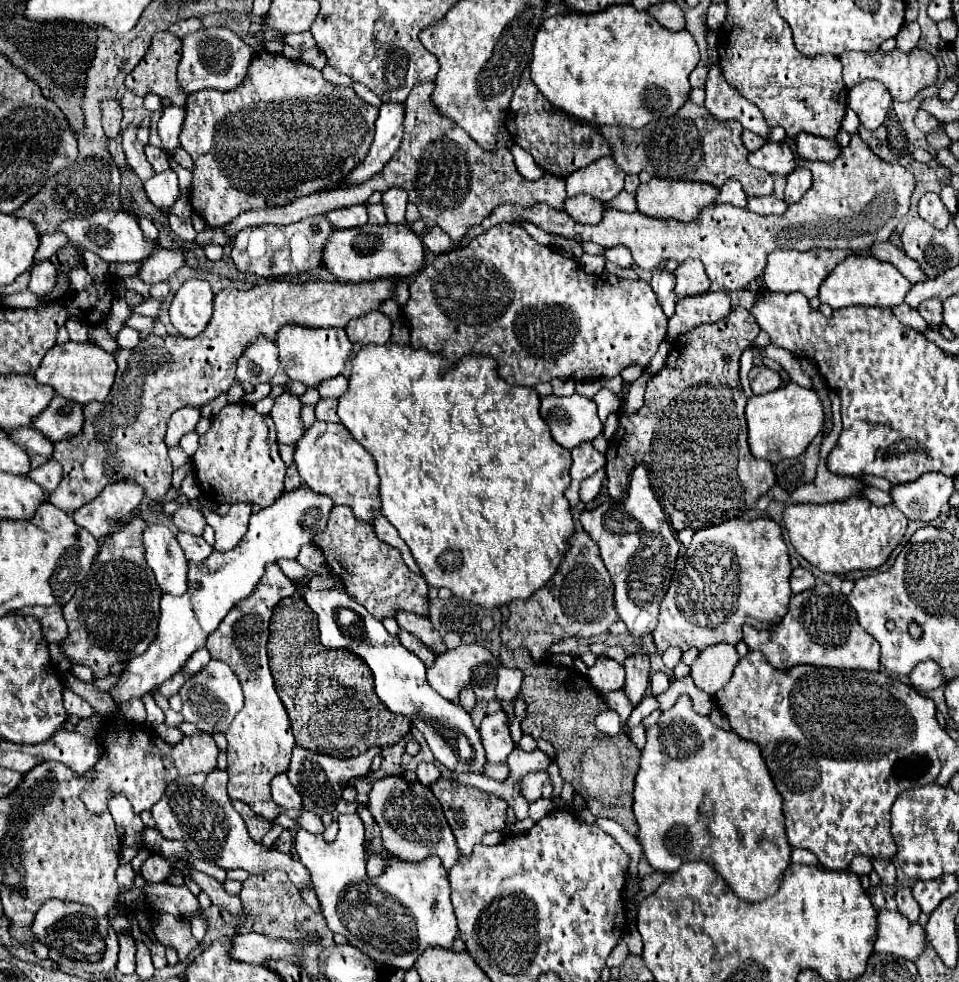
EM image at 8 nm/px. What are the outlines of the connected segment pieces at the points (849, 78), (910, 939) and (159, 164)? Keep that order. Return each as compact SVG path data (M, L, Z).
M893 49L889 53L847 51L847 53L839 55L839 59L843 63L843 81L845 81L847 89L859 85L865 79L877 79L891 91L893 99L897 99L897 101L911 101L919 91L923 91L925 87L931 87L937 81L937 73L939 73L935 57L931 53L927 53L925 49L913 49L911 53L903 53L897 49Z
M879 909L873 949L915 961L925 949L925 931L919 923L909 923L899 911Z
M147 145L145 155L147 155L147 161L151 163L151 167L155 169L155 173L163 173L169 169L169 161L167 161L167 155L163 153L163 149Z

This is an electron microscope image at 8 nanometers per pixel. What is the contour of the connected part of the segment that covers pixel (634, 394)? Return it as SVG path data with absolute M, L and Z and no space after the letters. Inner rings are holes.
M645 369L645 371L643 371L643 375L641 375L637 381L633 381L631 391L629 391L627 401L623 403L621 411L637 411L637 409L641 409L641 405L643 405L643 393L645 393L645 385L647 385L647 381L649 381L649 379L651 379L651 373Z

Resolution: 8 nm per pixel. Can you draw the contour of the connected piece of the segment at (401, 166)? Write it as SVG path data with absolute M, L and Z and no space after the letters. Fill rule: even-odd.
M417 83L407 101L405 101L405 121L403 121L403 139L399 149L393 153L393 157L387 161L387 165L373 175L369 181L357 185L357 187L345 187L345 189L333 189L333 191L321 191L313 193L301 199L295 199L283 207L273 209L261 209L261 211L247 211L241 213L233 223L225 227L233 227L233 237L245 229L245 227L257 227L257 225L289 225L297 223L301 219L313 217L313 215L325 215L333 209L367 203L367 197L373 191L387 191L391 187L403 187L409 193L409 201L415 203L425 219L431 219L437 223L453 241L461 241L469 227L481 223L485 217L491 215L495 207L501 203L521 205L521 207L533 207L533 203L547 203L553 209L563 209L563 201L567 199L565 191L565 179L557 175L545 173L539 181L527 181L519 175L517 167L513 165L511 145L507 129L499 133L497 151L481 151L461 127L457 127L453 121L439 115L431 103L435 83ZM417 171L419 171L419 193L417 193Z

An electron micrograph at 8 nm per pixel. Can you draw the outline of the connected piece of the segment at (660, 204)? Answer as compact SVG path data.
M653 177L649 183L641 183L637 187L635 193L635 201L637 201L637 211L647 215L647 217L655 217L655 219L675 219L675 221L683 221L683 223L691 223L693 219L697 219L699 211L703 211L705 207L713 205L717 199L719 191L715 187L709 187L707 183L685 183L685 181L665 181L659 177Z

